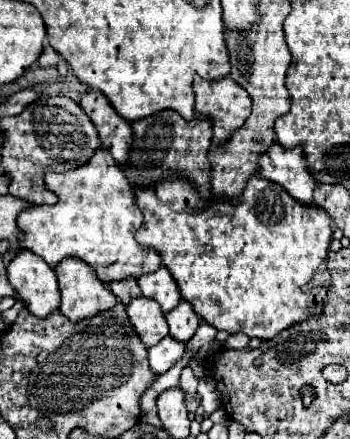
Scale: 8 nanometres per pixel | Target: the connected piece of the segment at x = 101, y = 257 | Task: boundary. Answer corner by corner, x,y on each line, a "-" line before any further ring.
101,145
81,167
65,173
47,173
45,185
59,197
51,207
29,207
17,223
23,231
21,249
31,249
55,267
63,257
79,257
89,263
105,283
117,277
139,277
161,267
155,249
145,249
135,241
135,231
143,225
143,213
135,203
133,189
111,153

